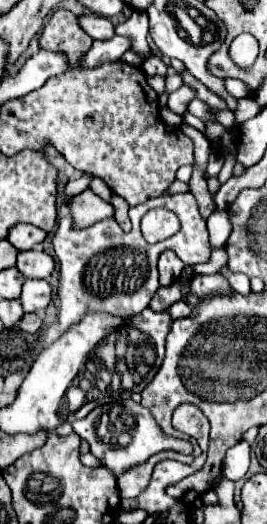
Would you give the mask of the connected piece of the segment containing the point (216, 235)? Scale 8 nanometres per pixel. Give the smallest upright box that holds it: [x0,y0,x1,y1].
[208,210,232,248]

